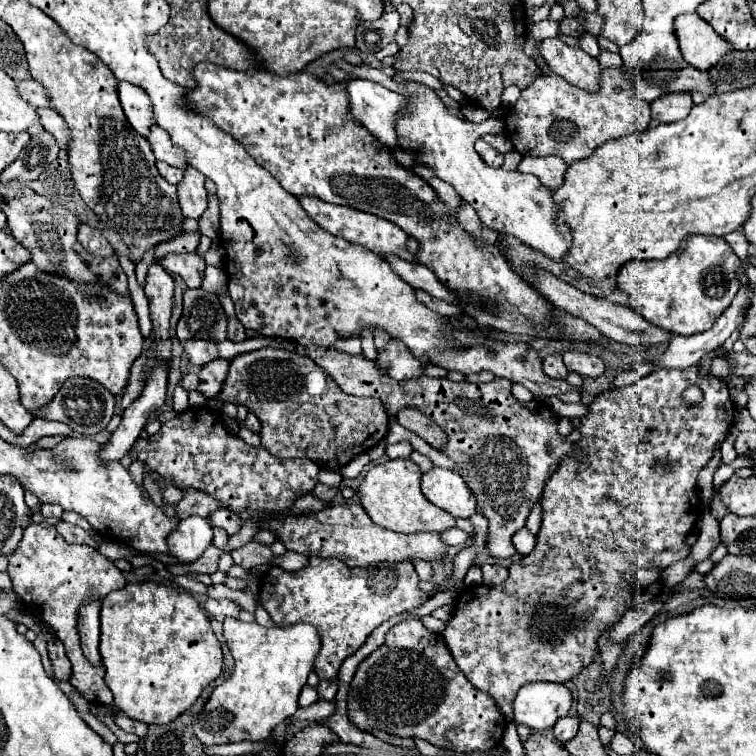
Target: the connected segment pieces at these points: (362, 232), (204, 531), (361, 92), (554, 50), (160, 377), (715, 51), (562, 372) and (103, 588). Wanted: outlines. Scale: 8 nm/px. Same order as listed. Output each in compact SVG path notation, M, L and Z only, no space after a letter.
M303 196L303 198L297 198L299 204L303 206L303 210L311 216L313 222L317 222L323 230L327 230L329 234L335 234L335 236L341 236L353 244L361 244L365 246L367 250L383 256L383 254L395 254L403 260L409 260L409 262L415 262L415 256L411 256L407 250L405 250L405 242L407 242L407 236L405 232L389 222L389 220L383 220L379 216L373 216L373 214L367 214L367 212L359 212L355 208L347 208L347 206L339 206L339 204L329 204L325 200L319 200L317 196Z
M189 516L167 536L169 554L179 562L195 562L213 542L213 528L201 516Z
M351 80L345 82L351 100L351 114L383 144L399 148L395 122L407 110L407 100L377 82Z
M547 38L537 44L539 54L547 62L547 66L569 80L569 84L583 88L585 92L599 90L601 66L595 58L585 54L581 48L571 48L563 44L559 38Z
M161 364L153 370L139 398L123 412L121 424L111 434L107 444L101 446L99 450L101 464L121 460L131 450L133 442L139 438L139 432L147 424L147 420L157 416L161 404L165 402L165 390L167 390L167 368Z
M699 14L679 16L675 20L675 30L683 58L697 70L713 68L721 56L731 52L731 44L721 40L721 36Z
M551 354L543 360L543 372L549 376L549 378L557 378L557 380L565 380L569 370L565 368L563 360L561 360L561 354Z
M43 520L39 524L31 524L29 528L25 528L17 550L9 556L7 572L13 580L13 590L17 590L23 608L35 618L49 624L55 630L55 636L63 642L67 658L71 660L73 666L69 682L75 686L75 690L91 704L111 706L113 694L103 680L105 668L89 664L81 652L81 642L77 634L77 612L83 598L87 596L105 598L109 592L121 590L125 586L125 576L121 574L121 570L117 570L111 560L101 556L91 546L67 544L55 532L55 528Z

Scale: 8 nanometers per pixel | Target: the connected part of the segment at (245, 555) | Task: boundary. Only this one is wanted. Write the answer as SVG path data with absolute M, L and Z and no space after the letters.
M249 542L249 544L241 546L239 550L233 550L231 556L233 556L233 560L235 560L237 566L241 566L245 570L253 570L255 566L269 564L273 554L271 554L271 548L269 546L261 546L261 544Z

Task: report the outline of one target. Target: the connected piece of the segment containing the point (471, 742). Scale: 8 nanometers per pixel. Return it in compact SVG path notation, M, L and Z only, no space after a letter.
M413 618L395 624L387 634L385 644L381 644L359 664L351 680L347 710L349 720L363 730L375 728L401 738L419 736L437 748L447 748L453 752L489 752L501 744L501 736L507 726L505 716L495 706L495 700L487 692L477 690L463 676L463 672L459 672L459 666L443 644L443 636L429 632L421 620Z

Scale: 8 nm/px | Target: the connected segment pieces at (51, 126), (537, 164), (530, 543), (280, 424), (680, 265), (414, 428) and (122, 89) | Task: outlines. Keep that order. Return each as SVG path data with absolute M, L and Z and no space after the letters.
M37 108L37 116L39 116L41 126L59 140L61 152L67 152L69 134L67 134L67 128L65 128L63 118L59 114L55 114L55 110L51 110L51 108Z
M525 156L521 160L521 164L517 166L517 170L537 176L543 186L557 190L563 184L563 174L567 170L567 164L563 164L563 160L559 160L555 156L547 156L547 158Z
M523 528L513 534L513 544L521 556L527 556L535 548L535 536L527 528Z
M263 348L263 350L255 350L255 352L241 354L241 356L237 356L235 360L231 360L231 364L229 364L229 374L227 374L227 378L225 378L225 382L223 382L223 390L221 390L219 396L215 398L213 406L207 404L207 408L215 410L215 412L221 412L221 408L223 408L225 402L243 404L249 412L253 412L253 414L259 418L259 422L261 422L261 444L263 444L263 448L265 448L267 452L271 452L273 456L277 456L277 458L309 458L309 460L315 460L315 464L319 464L321 468L327 468L327 470L341 470L341 468L343 468L347 462L351 462L355 456L359 456L359 454L371 450L375 444L379 444L379 442L385 438L387 426L389 426L389 416L387 416L387 412L385 412L381 400L377 400L377 398L357 398L357 396L345 394L343 390L339 390L339 386L335 384L335 380L333 380L329 374L325 374L319 366L313 364L311 358L299 356L299 354L295 354L295 352L287 352L287 350L283 350L283 348Z
M691 236L683 250L675 252L665 260L635 260L621 266L617 274L617 288L629 296L629 306L637 314L641 314L647 322L681 336L693 336L693 334L707 332L735 298L737 290L741 288L739 266L741 260L735 256L731 246L723 238Z
M403 408L397 414L397 422L403 428L421 436L429 446L437 450L441 450L447 444L447 434L443 432L443 428L439 428L439 424L435 424L429 416L425 416L423 412L417 412L415 408Z
M119 82L119 98L123 112L129 120L129 124L147 138L149 128L155 126L155 116L151 112L151 100L143 88L137 88L127 82Z

